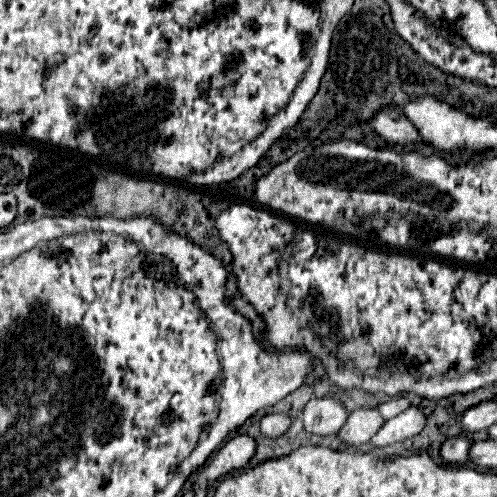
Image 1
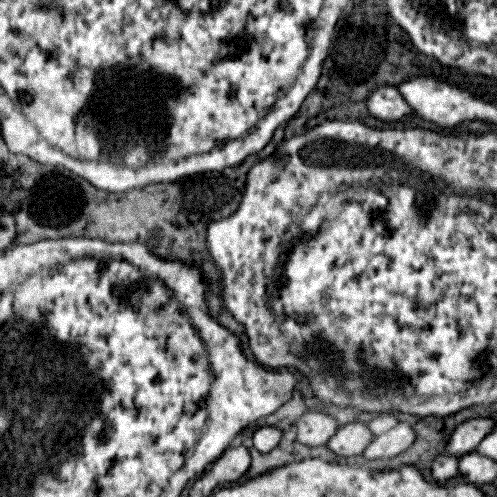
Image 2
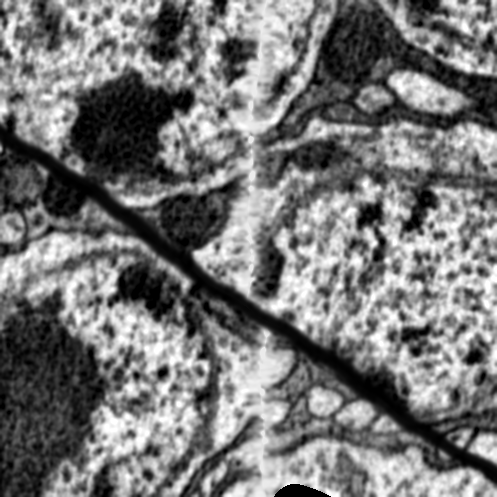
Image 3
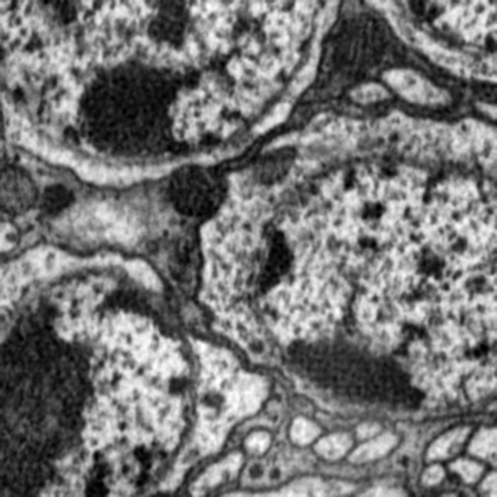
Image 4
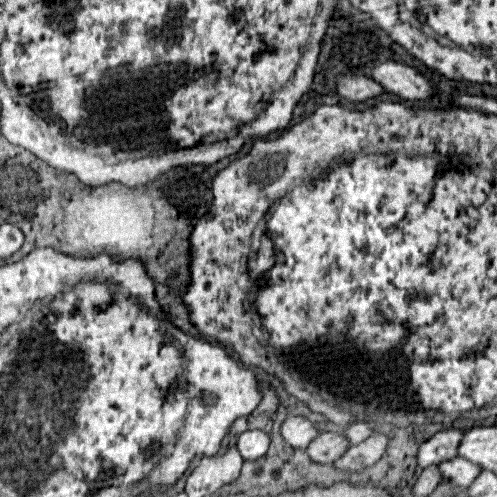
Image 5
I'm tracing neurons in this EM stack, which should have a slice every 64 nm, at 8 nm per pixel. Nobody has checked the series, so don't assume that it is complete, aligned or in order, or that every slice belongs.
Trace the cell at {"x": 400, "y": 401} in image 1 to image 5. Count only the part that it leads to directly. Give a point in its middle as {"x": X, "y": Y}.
{"x": 359, "y": 432}

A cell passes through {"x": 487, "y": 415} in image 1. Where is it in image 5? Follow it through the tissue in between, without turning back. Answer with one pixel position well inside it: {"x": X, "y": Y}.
{"x": 442, "y": 447}

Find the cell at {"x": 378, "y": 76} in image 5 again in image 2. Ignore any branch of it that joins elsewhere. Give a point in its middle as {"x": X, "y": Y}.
{"x": 448, "y": 107}

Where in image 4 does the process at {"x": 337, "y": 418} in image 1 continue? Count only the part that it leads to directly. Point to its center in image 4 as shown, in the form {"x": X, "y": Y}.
{"x": 303, "y": 431}

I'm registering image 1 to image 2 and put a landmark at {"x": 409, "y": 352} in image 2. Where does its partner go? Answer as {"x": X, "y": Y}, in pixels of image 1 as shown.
{"x": 412, "y": 336}

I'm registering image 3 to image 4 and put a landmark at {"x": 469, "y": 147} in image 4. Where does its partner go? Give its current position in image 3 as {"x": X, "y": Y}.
{"x": 465, "y": 146}

